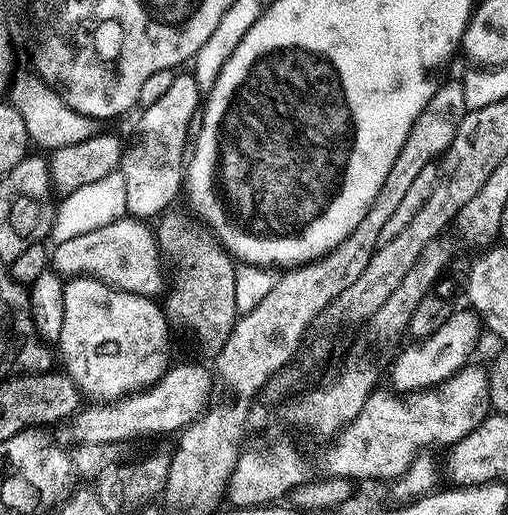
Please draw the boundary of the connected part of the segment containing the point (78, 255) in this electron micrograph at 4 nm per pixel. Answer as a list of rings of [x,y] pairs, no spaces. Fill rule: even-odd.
[[[126,215],[115,223],[107,223],[107,227],[99,227],[99,231],[56,242],[51,249],[51,265],[65,279],[93,277],[116,289],[157,299],[167,289],[161,253],[163,257],[163,247],[157,241],[154,226]]]

